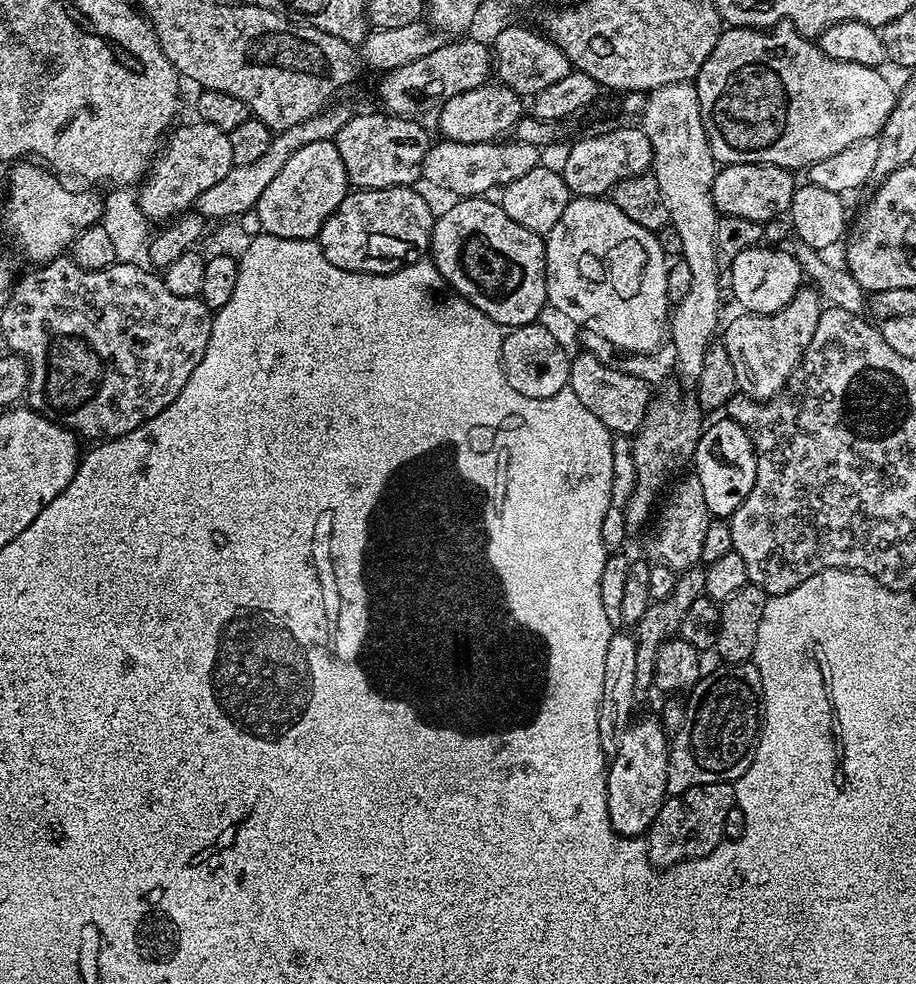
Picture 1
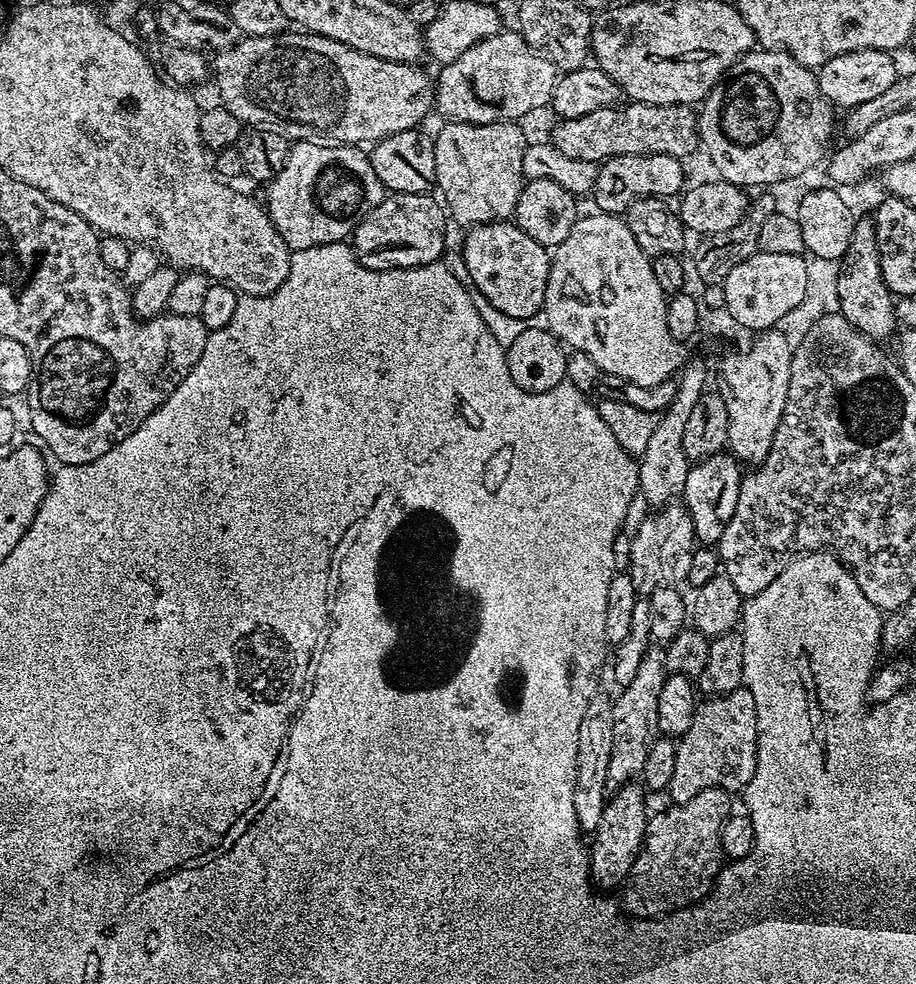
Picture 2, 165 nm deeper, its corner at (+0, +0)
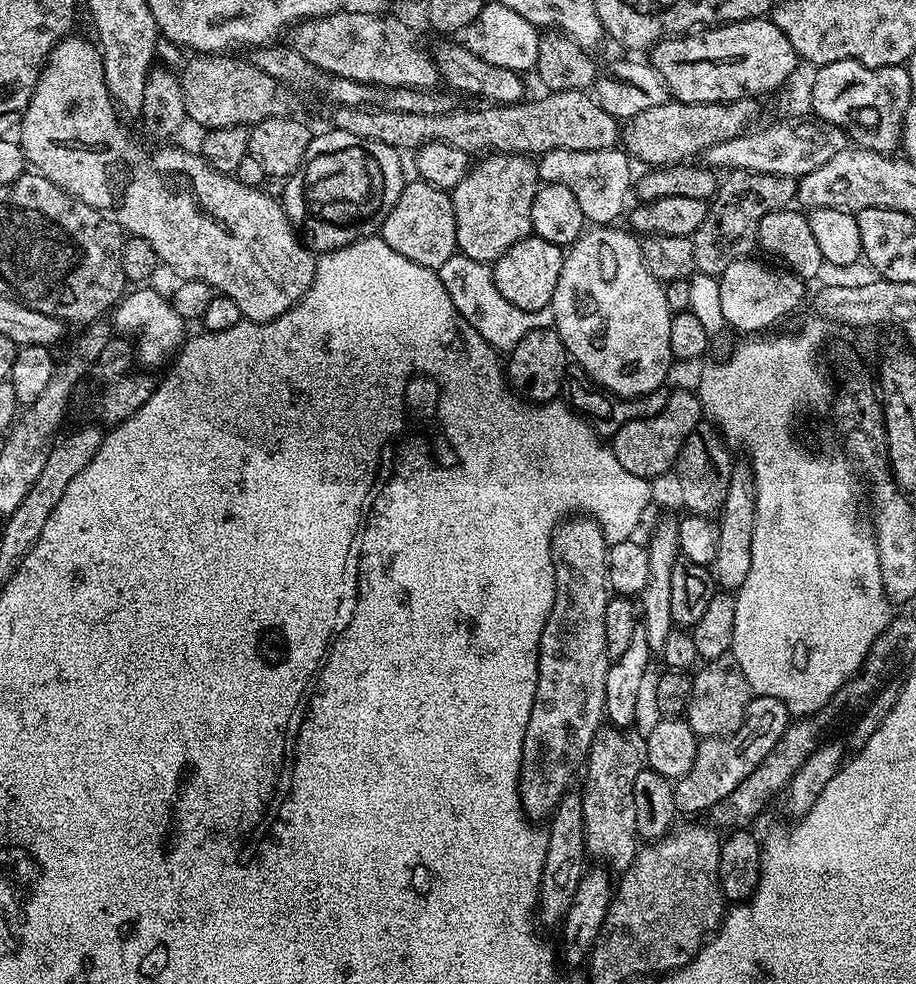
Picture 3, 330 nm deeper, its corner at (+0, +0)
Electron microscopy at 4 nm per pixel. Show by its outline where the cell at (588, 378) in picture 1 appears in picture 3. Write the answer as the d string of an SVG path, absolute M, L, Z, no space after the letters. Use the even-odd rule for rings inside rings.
M684 388L678 389L677 392L669 391L666 406L662 406L658 414L641 415L639 419L630 418L621 428L611 433L610 451L619 467L630 470L630 474L638 474L638 478L646 482L652 482L655 481L655 476L664 476L667 472L669 475L673 471L683 444L701 425L700 397L695 391L687 392Z

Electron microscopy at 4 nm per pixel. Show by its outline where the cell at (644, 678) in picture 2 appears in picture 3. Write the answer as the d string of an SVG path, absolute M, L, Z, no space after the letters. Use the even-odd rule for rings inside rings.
M615 726L601 727L588 751L586 772L588 781L582 789L582 818L584 819L584 846L589 857L597 856L613 873L622 874L634 862L638 851L638 833L634 814L634 778L646 766L644 750L646 740L643 735L635 736L635 731Z

